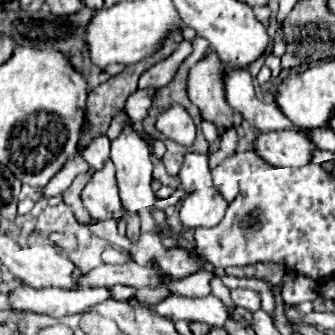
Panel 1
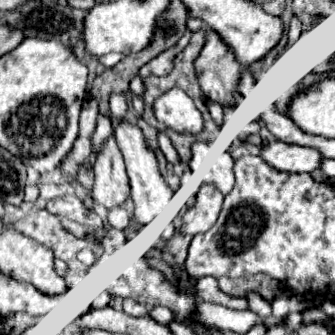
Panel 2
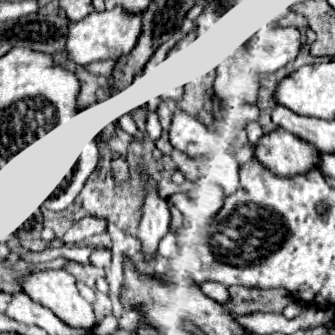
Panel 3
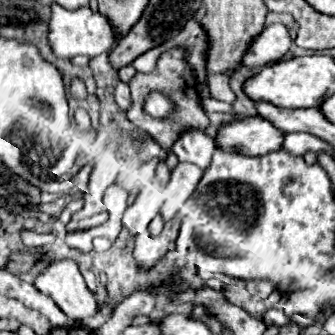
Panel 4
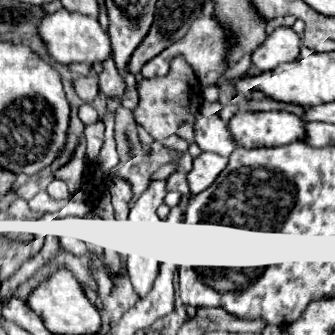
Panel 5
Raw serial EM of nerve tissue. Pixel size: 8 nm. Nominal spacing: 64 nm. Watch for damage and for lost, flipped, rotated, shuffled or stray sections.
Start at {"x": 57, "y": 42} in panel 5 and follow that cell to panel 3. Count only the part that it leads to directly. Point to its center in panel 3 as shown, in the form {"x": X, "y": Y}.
{"x": 114, "y": 33}

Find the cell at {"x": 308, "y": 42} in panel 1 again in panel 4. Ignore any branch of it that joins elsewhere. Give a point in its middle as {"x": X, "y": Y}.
{"x": 318, "y": 32}

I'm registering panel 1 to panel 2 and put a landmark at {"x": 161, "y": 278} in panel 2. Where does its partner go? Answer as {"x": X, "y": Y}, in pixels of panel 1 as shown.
{"x": 172, "y": 271}

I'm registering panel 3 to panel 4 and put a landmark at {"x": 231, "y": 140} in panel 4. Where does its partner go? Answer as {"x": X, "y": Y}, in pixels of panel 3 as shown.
{"x": 255, "y": 156}

